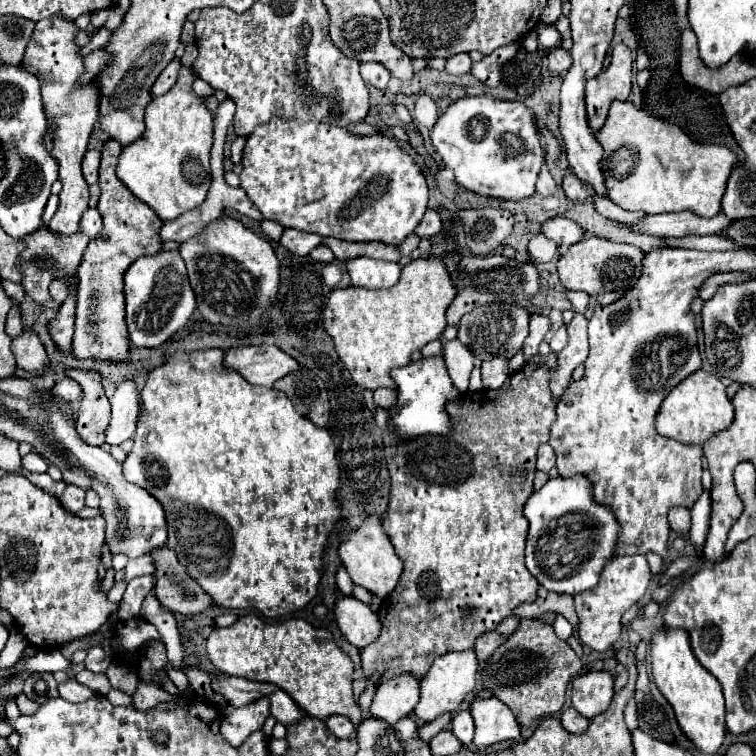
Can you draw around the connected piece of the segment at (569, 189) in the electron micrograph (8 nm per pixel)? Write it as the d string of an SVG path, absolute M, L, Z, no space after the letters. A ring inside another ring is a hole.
M571 172L563 178L563 190L569 200L577 200L577 202L585 202L587 198L593 196L593 190L589 190L589 186L585 186L581 180L577 180Z

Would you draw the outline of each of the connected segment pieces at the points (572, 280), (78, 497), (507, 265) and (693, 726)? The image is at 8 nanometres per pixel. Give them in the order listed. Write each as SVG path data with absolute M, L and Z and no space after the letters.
M591 236L569 246L567 254L559 256L557 272L559 272L561 284L567 290L581 290L597 298L599 304L611 304L621 296L625 296L637 284L643 270L643 258L645 254L633 244L611 242L611 240Z
M67 486L65 488L65 492L61 494L61 504L69 510L69 512L73 512L73 514L77 514L85 504L83 504L83 490L81 488L77 488L77 486Z
M501 254L489 256L469 256L461 258L459 264L459 282L457 282L457 296L447 310L447 324L457 324L459 318L471 312L475 306L493 304L493 302L507 302L527 306L529 300L539 292L539 270L531 262L509 260Z
M657 628L651 638L649 646L651 654L651 670L653 680L661 694L667 698L667 702L673 706L677 722L681 730L687 734L687 738L703 752L717 754L723 736L725 736L725 700L723 690L717 678L705 670L689 644L687 630L673 630L673 628Z

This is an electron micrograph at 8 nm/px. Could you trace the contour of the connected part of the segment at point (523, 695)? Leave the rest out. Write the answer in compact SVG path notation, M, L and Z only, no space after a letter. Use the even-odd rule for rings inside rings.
M521 620L517 632L513 632L493 656L483 662L481 684L495 698L511 708L521 726L531 726L539 718L553 716L565 702L567 684L581 670L581 658L571 650L565 640L559 640L553 626L543 620Z

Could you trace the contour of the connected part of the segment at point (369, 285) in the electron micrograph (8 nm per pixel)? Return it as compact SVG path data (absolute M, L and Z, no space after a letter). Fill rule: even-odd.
M371 258L345 260L345 270L351 278L351 286L361 286L367 290L391 288L401 274L401 266L397 262L377 262Z

